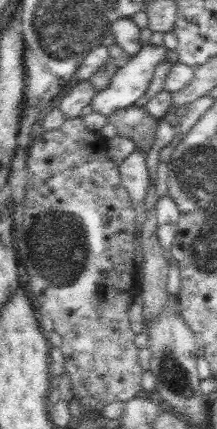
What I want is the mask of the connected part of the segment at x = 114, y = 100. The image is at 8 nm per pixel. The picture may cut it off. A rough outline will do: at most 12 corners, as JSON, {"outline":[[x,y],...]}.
{"outline":[[143,45],[96,92],[92,111],[109,118],[147,91],[164,45]]}

